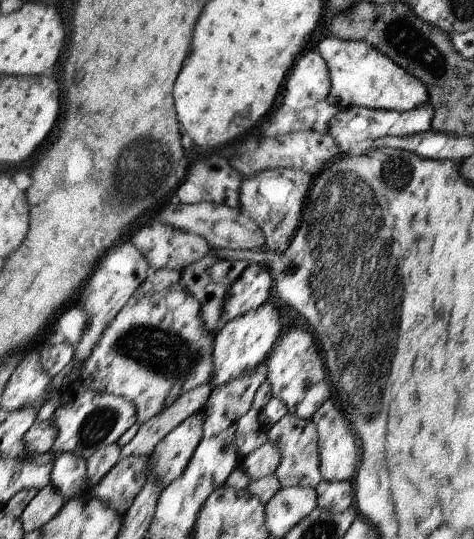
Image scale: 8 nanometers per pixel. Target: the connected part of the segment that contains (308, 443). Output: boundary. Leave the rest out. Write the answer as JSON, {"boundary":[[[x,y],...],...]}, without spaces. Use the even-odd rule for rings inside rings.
{"boundary":[[[288,412],[278,424],[271,426],[267,439],[278,448],[281,455],[275,473],[282,487],[310,486],[315,488],[323,480],[317,448],[318,432],[316,424],[312,420],[305,420]]]}

